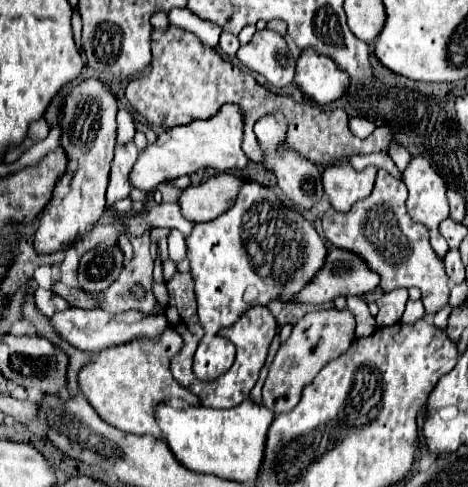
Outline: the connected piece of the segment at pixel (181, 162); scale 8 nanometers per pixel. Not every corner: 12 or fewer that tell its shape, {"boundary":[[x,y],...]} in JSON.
{"boundary":[[243,115],[207,121],[163,131],[129,173],[131,187],[197,169],[241,171]]}

